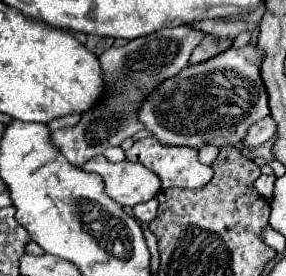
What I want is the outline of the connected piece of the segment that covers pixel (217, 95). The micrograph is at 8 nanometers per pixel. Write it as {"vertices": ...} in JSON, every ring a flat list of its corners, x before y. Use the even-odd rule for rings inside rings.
{"vertices":[[248,42,242,48,230,46,218,56,186,66,170,80,164,80,138,108,138,122,164,146,190,146,200,150,206,144,226,148,242,144,248,128,270,114,268,92,260,76,264,52]]}

